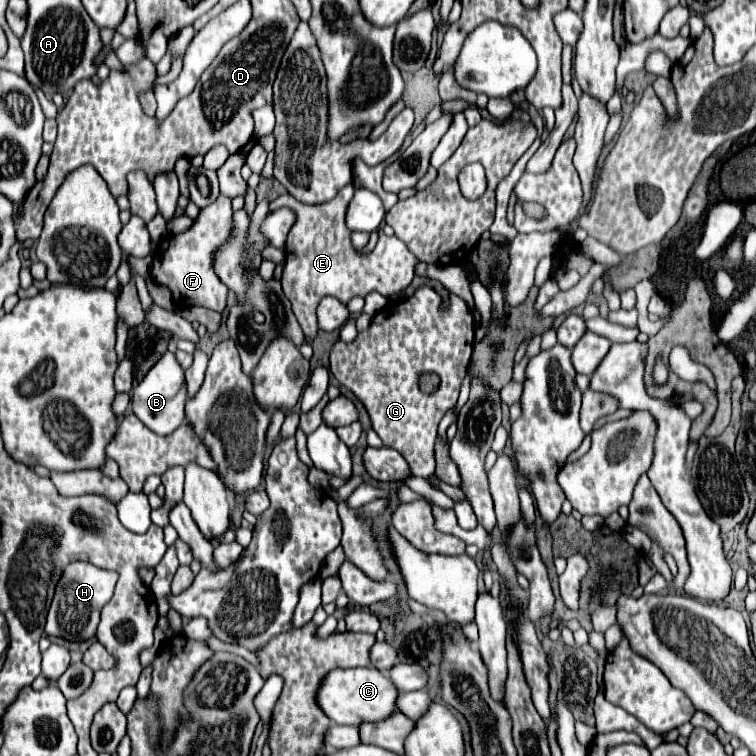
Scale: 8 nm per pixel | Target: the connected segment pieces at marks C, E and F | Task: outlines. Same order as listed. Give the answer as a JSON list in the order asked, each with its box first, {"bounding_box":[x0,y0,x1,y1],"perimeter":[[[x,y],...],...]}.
[{"bounding_box":[317,667,397,727],"perimeter":[[[357,667],[357,669],[337,669],[329,671],[321,681],[317,693],[317,705],[325,715],[337,725],[355,725],[359,727],[365,721],[387,719],[395,711],[397,689],[393,683],[375,667]]]},{"bounding_box":[271,183,417,339],"perimeter":[[[350,183],[331,201],[319,205],[303,205],[291,195],[271,201],[271,209],[289,207],[297,217],[285,243],[285,267],[281,283],[283,293],[291,301],[291,309],[309,339],[313,339],[319,331],[315,309],[323,297],[337,297],[343,299],[343,303],[357,295],[365,297],[369,291],[379,291],[381,295],[389,297],[393,293],[401,293],[415,277],[413,269],[417,261],[397,237],[385,237],[385,233],[379,233],[377,247],[369,255],[355,253],[349,239],[351,231],[345,225],[345,209],[354,193],[355,188]]]},{"bounding_box":[151,195,231,313],"perimeter":[[[219,195],[215,203],[201,209],[201,215],[195,219],[193,227],[181,235],[173,235],[167,241],[163,239],[155,251],[155,259],[151,263],[151,277],[157,279],[159,285],[165,285],[173,301],[177,305],[201,305],[205,309],[221,313],[227,303],[227,287],[219,281],[213,271],[213,249],[217,249],[229,235],[231,227],[231,199]]]}]

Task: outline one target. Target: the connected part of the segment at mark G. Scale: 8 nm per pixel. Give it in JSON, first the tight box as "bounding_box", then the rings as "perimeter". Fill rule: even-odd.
{"bounding_box":[331,287,475,479],"perimeter":[[[419,287],[409,299],[393,301],[383,307],[373,319],[371,325],[361,331],[355,341],[345,343],[337,341],[331,351],[331,373],[335,379],[345,385],[359,401],[365,405],[373,431],[381,437],[385,447],[397,449],[403,459],[409,463],[411,477],[427,479],[435,471],[435,457],[433,457],[433,443],[437,437],[437,425],[441,417],[457,403],[461,379],[469,367],[471,351],[473,351],[473,333],[475,333],[475,319],[471,309],[463,299],[455,293],[449,295],[449,303],[443,305],[443,299],[431,287]],[[423,373],[437,373],[441,377],[441,385],[437,393],[425,395],[419,391],[419,377]]]}

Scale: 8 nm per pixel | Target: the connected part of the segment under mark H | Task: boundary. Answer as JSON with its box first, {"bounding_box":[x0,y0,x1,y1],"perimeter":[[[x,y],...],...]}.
{"bounding_box":[45,561,117,641],"perimeter":[[[85,561],[69,563],[69,567],[65,567],[57,583],[57,595],[53,597],[53,603],[47,613],[45,633],[53,637],[63,637],[67,641],[83,641],[95,637],[101,607],[111,599],[115,583],[117,583],[115,571],[105,571]]]}

